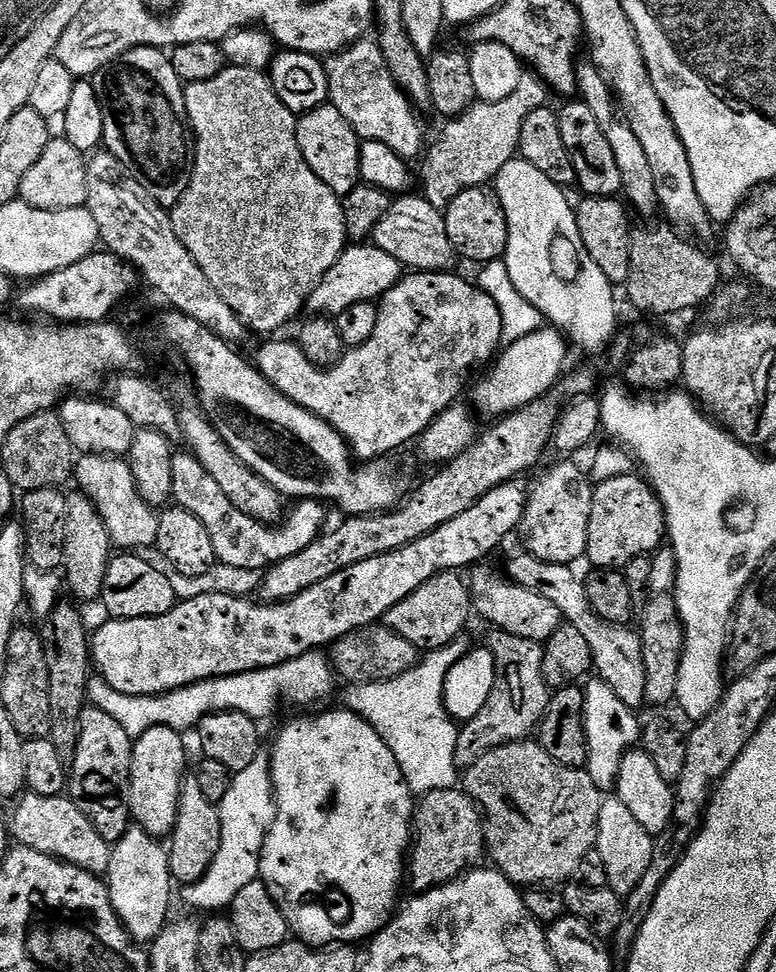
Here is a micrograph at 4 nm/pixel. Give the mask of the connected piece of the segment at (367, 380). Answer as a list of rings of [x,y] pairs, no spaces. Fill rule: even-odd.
[[[445,270],[443,272],[413,271],[411,274],[401,275],[400,281],[389,292],[385,292],[378,301],[380,313],[378,314],[378,326],[374,329],[374,338],[370,338],[370,342],[366,342],[362,346],[347,349],[344,357],[338,363],[332,365],[331,368],[322,368],[318,364],[313,364],[310,358],[306,358],[306,354],[301,350],[299,343],[292,341],[291,344],[288,340],[276,340],[280,338],[265,339],[268,341],[257,350],[254,366],[275,388],[280,389],[280,393],[283,396],[288,396],[295,404],[302,406],[308,412],[314,413],[318,418],[322,418],[327,422],[346,441],[348,447],[352,449],[353,457],[357,461],[367,462],[387,457],[389,454],[392,454],[388,452],[394,451],[395,448],[400,448],[403,444],[410,443],[411,440],[413,443],[436,421],[438,416],[443,414],[448,408],[453,407],[459,401],[456,399],[463,394],[464,387],[466,387],[465,392],[469,387],[470,381],[473,379],[472,371],[480,367],[480,369],[483,369],[501,351],[502,312],[498,310],[494,298],[490,298],[490,294],[486,294],[479,283],[472,281],[471,284],[470,281],[463,280],[462,277],[455,276],[454,273],[455,271],[452,270]]]

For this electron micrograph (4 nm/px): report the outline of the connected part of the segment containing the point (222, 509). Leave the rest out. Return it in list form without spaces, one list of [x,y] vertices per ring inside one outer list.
[[[177,451],[173,455],[171,477],[173,490],[171,499],[179,507],[190,510],[194,518],[199,518],[202,526],[210,534],[210,542],[214,542],[214,554],[219,563],[226,566],[242,566],[242,570],[254,570],[263,573],[272,565],[282,562],[286,558],[294,558],[294,554],[302,554],[310,542],[314,542],[325,531],[324,508],[325,505],[318,500],[301,499],[296,509],[285,515],[279,526],[263,524],[261,520],[254,519],[250,514],[244,514],[226,498],[222,486],[206,474],[202,462],[193,456],[191,451]]]

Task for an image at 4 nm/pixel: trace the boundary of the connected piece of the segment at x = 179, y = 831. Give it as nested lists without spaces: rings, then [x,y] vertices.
[[[194,778],[185,779],[180,788],[176,828],[172,832],[168,848],[169,869],[172,871],[173,881],[177,885],[194,884],[197,880],[202,879],[206,870],[210,870],[210,862],[214,862],[222,842],[221,830],[222,822],[218,805],[210,802],[210,798],[206,798],[206,794]]]

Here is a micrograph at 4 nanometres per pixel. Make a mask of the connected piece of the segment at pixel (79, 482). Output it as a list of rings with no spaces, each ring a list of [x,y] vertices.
[[[98,454],[81,455],[75,461],[74,484],[92,500],[117,549],[143,550],[155,545],[160,517],[157,509],[149,505],[139,492],[138,483],[127,459]]]

